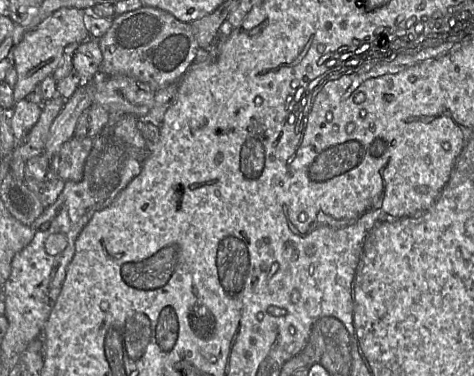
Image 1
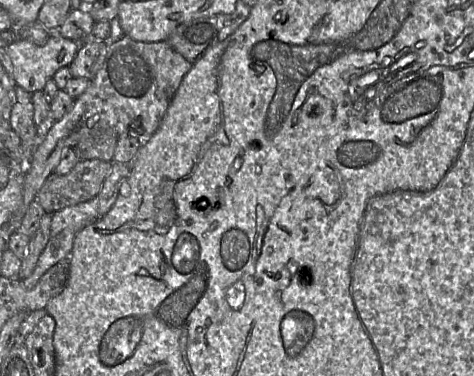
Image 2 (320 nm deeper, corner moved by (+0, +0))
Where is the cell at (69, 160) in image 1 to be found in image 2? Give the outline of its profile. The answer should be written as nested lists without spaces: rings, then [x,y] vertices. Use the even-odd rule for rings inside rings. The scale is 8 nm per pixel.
[[[100,159],[81,160],[67,174],[53,172],[34,200],[46,213],[86,202],[99,194],[112,165],[113,162]]]

